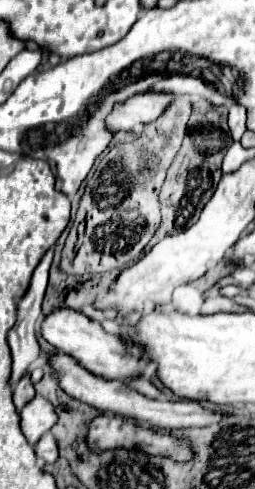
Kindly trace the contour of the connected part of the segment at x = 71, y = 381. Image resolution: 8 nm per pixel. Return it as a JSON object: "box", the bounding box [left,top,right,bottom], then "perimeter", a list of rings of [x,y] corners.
{"box":[48,354,224,430],"perimeter":[[[52,354],[48,356],[48,368],[52,370],[56,382],[60,384],[60,388],[80,400],[90,404],[96,410],[102,412],[114,412],[114,414],[124,414],[142,422],[148,422],[156,428],[172,428],[172,430],[184,430],[184,428],[206,428],[210,424],[218,424],[224,414],[220,412],[212,412],[208,408],[204,408],[200,402],[194,400],[178,400],[178,402],[170,402],[170,400],[152,400],[142,396],[138,390],[128,388],[124,382],[120,380],[102,380],[100,376],[94,376],[92,372],[86,372],[86,368],[82,368],[72,356],[66,354]]]}

